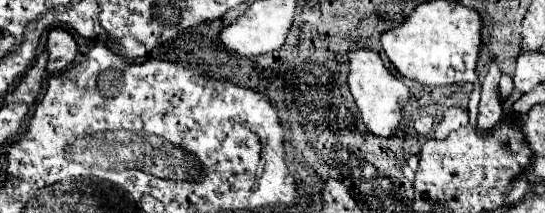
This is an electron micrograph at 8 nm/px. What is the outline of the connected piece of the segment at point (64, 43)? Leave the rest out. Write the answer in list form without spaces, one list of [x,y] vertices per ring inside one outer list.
[[[52,29],[48,33],[48,41],[46,41],[46,51],[48,51],[48,65],[46,69],[50,73],[58,73],[62,69],[66,69],[74,57],[76,57],[76,41],[74,37],[66,31],[66,29]]]

